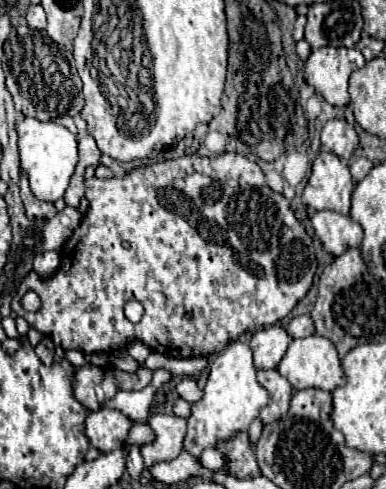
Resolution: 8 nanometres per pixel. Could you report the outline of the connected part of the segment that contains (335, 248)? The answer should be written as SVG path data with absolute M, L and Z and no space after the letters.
M315 211L311 223L315 235L331 255L341 255L345 249L361 245L363 229L349 215L335 211Z

